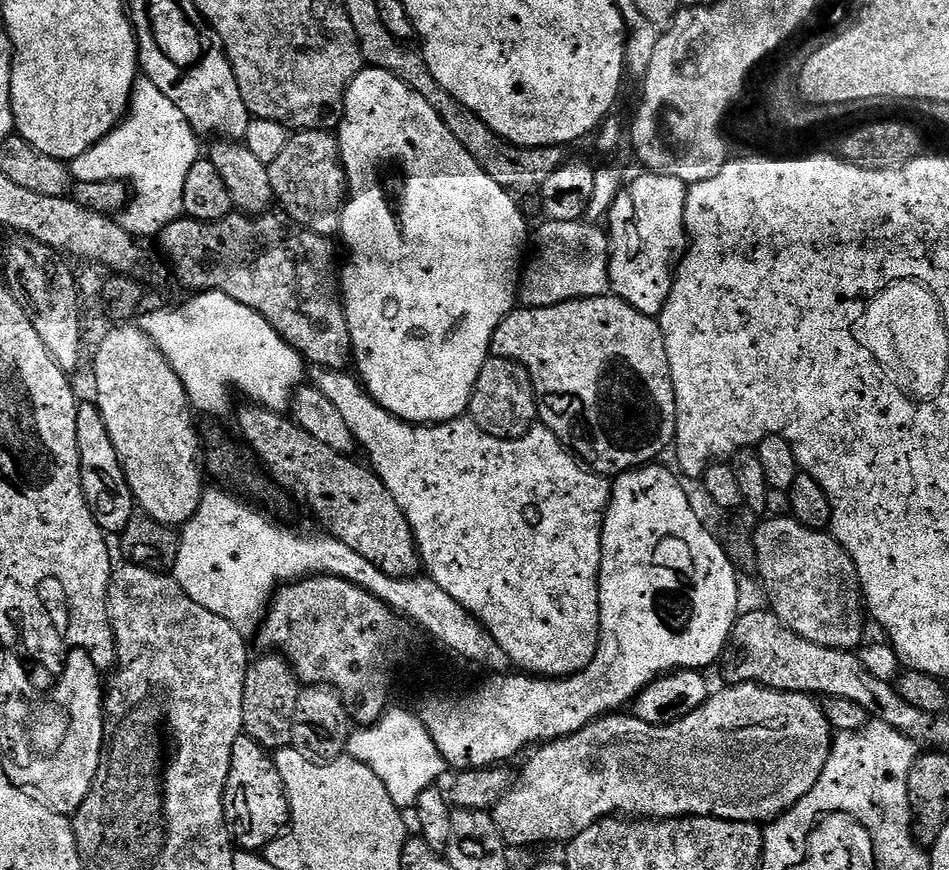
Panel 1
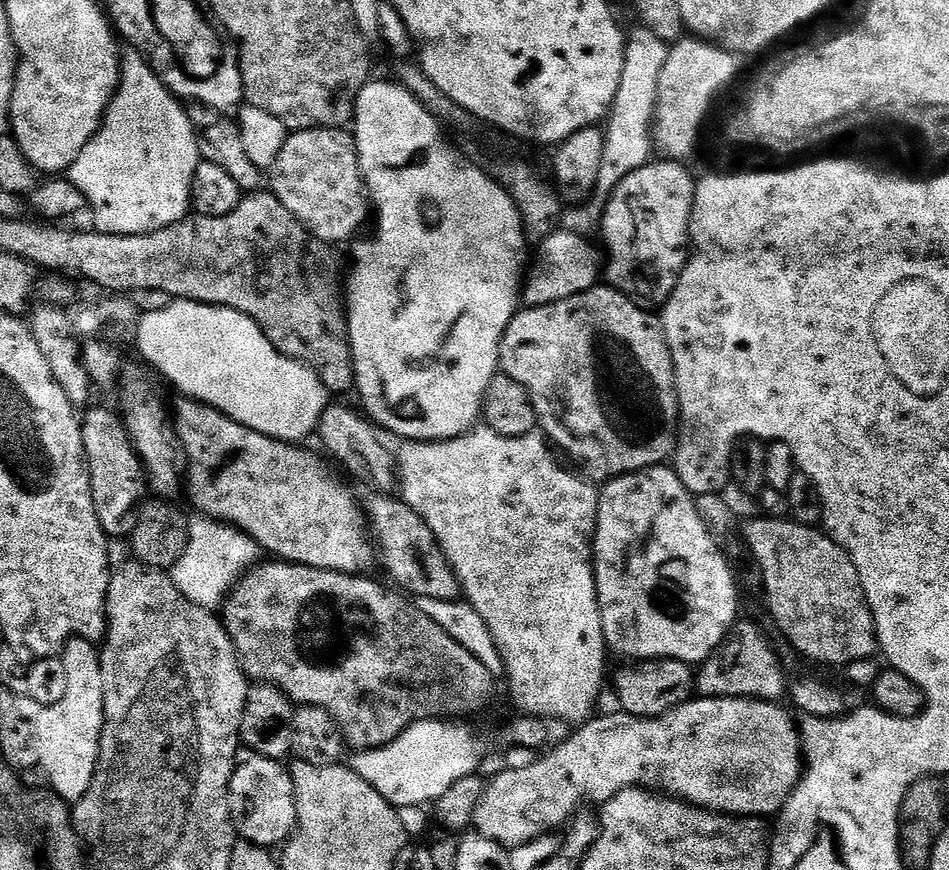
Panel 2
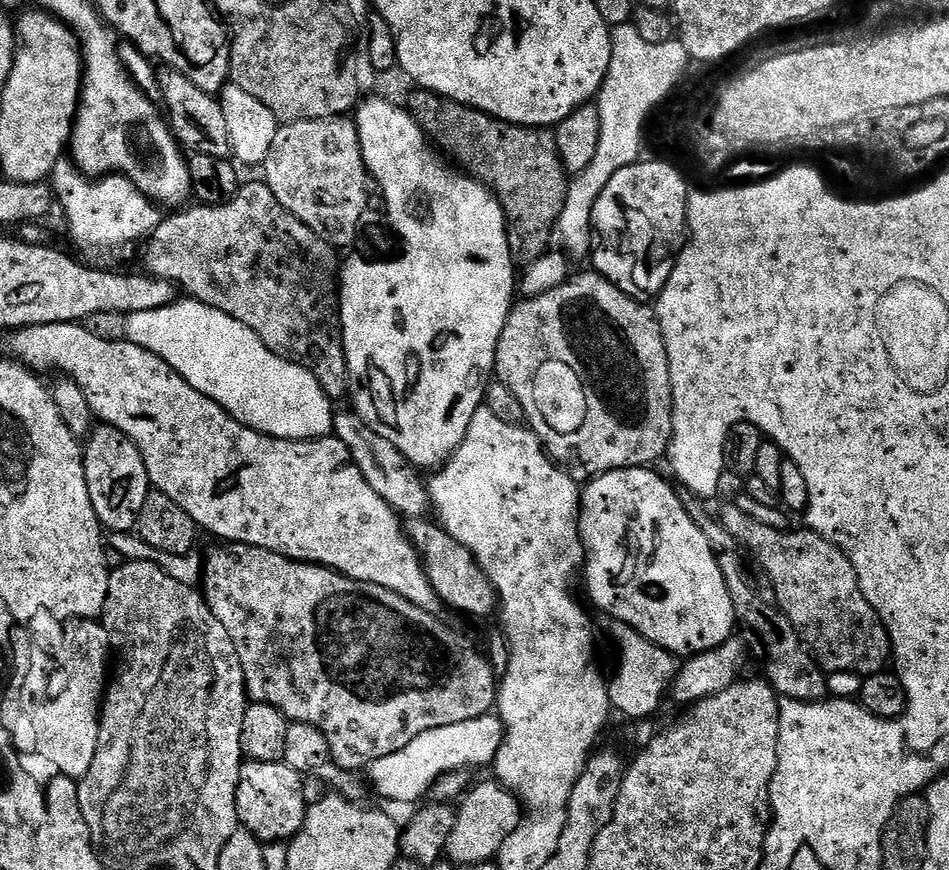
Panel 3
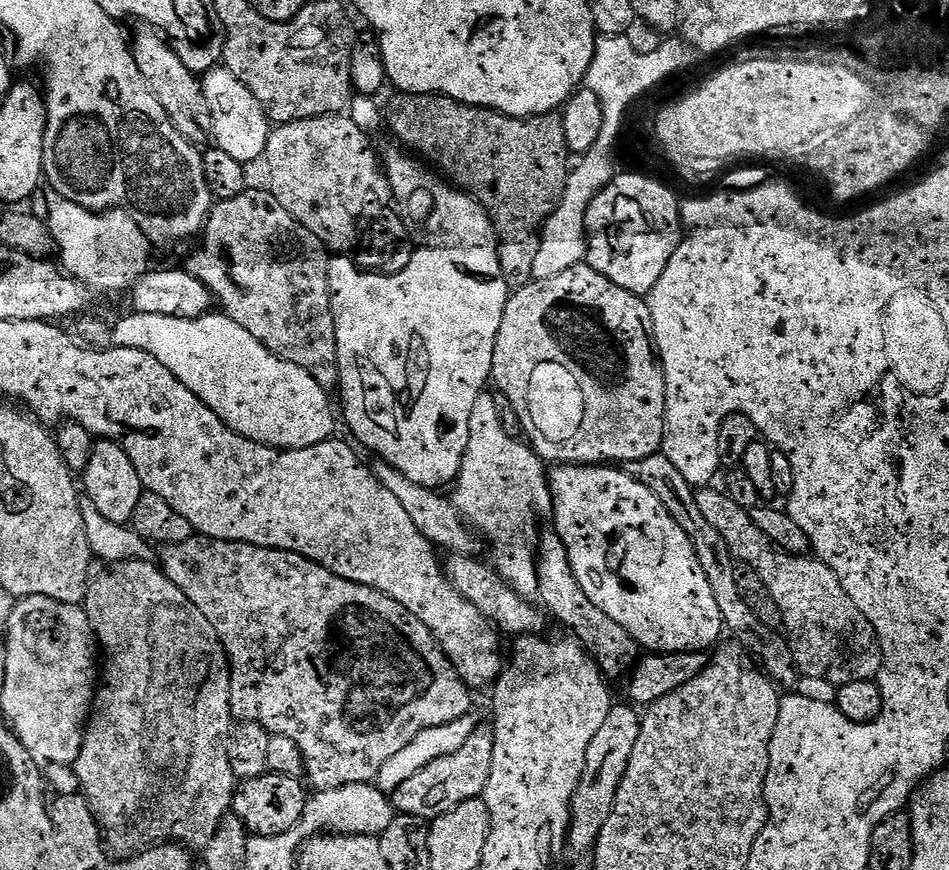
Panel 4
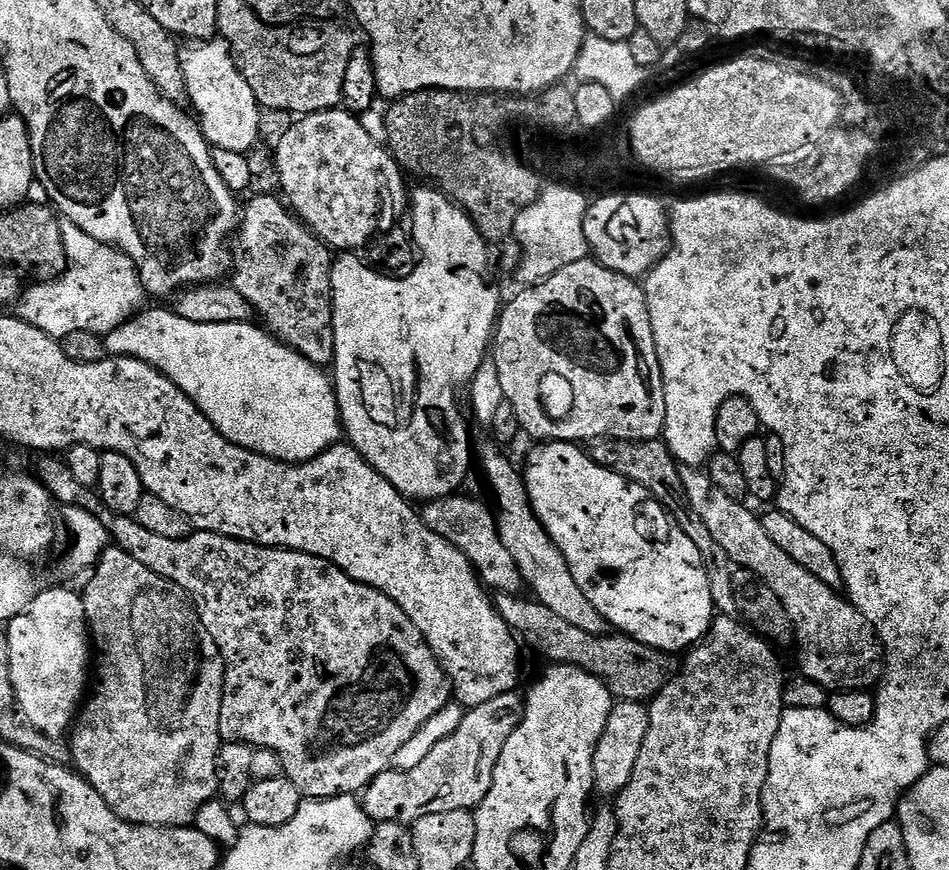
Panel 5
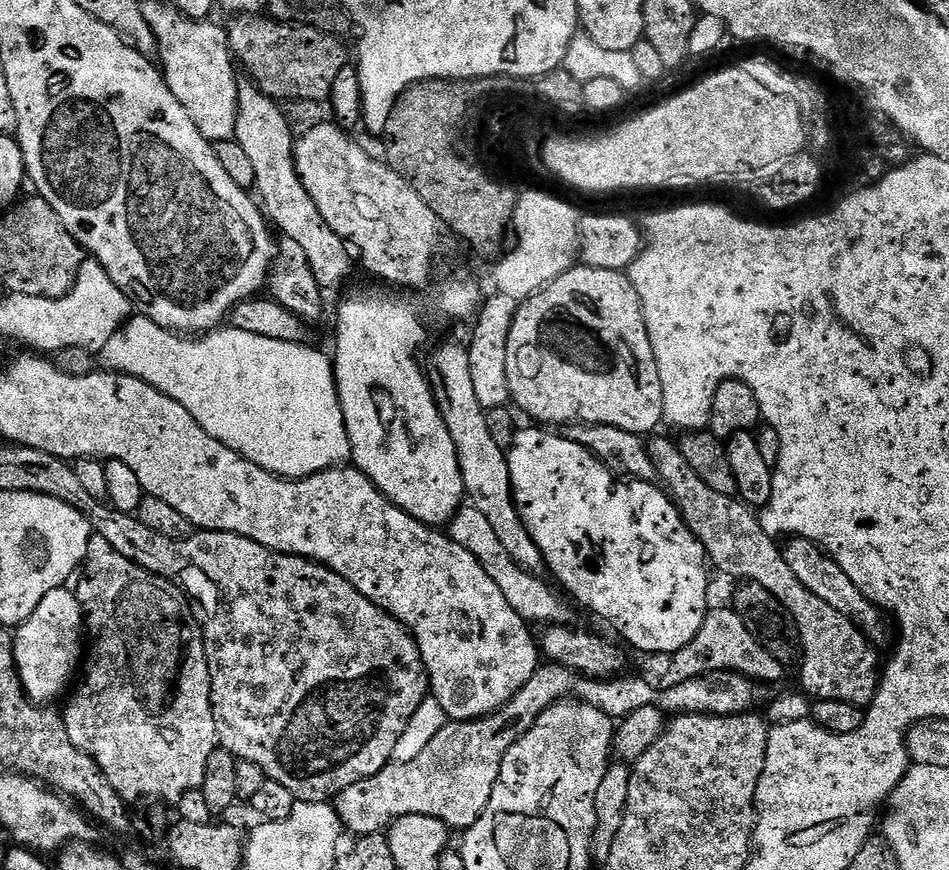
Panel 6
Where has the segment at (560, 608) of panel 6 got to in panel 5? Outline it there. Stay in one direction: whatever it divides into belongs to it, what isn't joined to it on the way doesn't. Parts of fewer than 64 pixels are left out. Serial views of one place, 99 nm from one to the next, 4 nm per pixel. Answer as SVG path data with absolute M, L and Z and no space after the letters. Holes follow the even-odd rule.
M457 494L455 496L445 496L442 500L430 500L423 505L422 515L424 524L434 530L446 542L450 542L472 563L481 581L489 589L496 592L519 593L522 588L520 571L514 562L510 550L502 546L502 538L496 529L496 518L491 507L488 508L480 500L475 500L472 496Z

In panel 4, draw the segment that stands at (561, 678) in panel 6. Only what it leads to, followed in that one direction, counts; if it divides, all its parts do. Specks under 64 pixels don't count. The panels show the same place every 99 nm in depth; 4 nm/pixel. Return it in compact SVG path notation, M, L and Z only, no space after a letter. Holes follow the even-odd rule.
M478 726L474 734L466 740L466 746L454 750L454 754L446 754L446 758L438 758L430 762L414 778L408 778L391 793L392 807L397 813L405 816L417 816L426 821L454 810L454 806L462 806L462 802L483 797L488 779L490 766L494 762L494 742L496 737L491 727Z

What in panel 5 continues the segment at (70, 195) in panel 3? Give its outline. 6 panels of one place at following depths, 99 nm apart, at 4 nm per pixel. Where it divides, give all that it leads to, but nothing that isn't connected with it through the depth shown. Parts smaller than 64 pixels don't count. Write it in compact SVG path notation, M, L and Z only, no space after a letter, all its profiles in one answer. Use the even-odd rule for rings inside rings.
M64 220L60 229L69 259L68 268L55 282L29 283L29 288L27 285L20 293L18 315L30 326L38 326L38 330L57 338L78 334L78 330L105 337L145 307L144 284L125 252L103 244L98 238L90 238L86 230L78 230L69 220Z

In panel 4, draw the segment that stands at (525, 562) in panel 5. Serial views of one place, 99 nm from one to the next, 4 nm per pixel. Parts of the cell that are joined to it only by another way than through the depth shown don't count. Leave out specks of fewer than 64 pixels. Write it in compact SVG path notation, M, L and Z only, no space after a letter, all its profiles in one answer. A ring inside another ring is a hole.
M544 530L540 534L540 546L536 558L536 578L538 588L544 591L550 607L556 616L565 624L567 631L575 636L609 681L615 682L619 676L627 677L636 667L642 656L640 643L626 630L626 626L618 626L610 614L598 610L594 602L586 596L586 590L576 581L574 570L570 566L570 554L564 545L564 539L554 530Z

